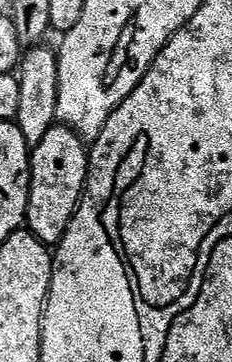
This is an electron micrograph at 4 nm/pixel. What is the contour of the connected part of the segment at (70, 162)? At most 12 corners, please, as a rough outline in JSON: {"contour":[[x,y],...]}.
{"contour":[[64,124],[29,158],[28,231],[61,243],[88,177],[86,141]]}

